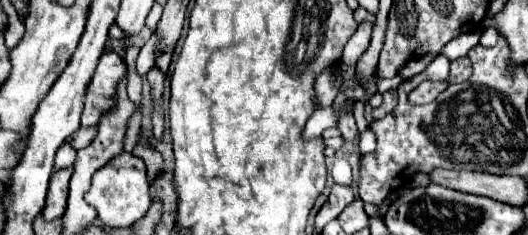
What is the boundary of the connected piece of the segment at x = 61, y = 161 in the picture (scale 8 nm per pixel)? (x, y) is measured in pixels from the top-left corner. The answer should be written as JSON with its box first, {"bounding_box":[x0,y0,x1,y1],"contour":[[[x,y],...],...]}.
{"bounding_box":[54,142,76,170],"contour":[[[64,142],[56,154],[56,162],[54,162],[54,170],[62,170],[62,168],[72,168],[76,160],[76,150],[70,146],[70,143]]]}

